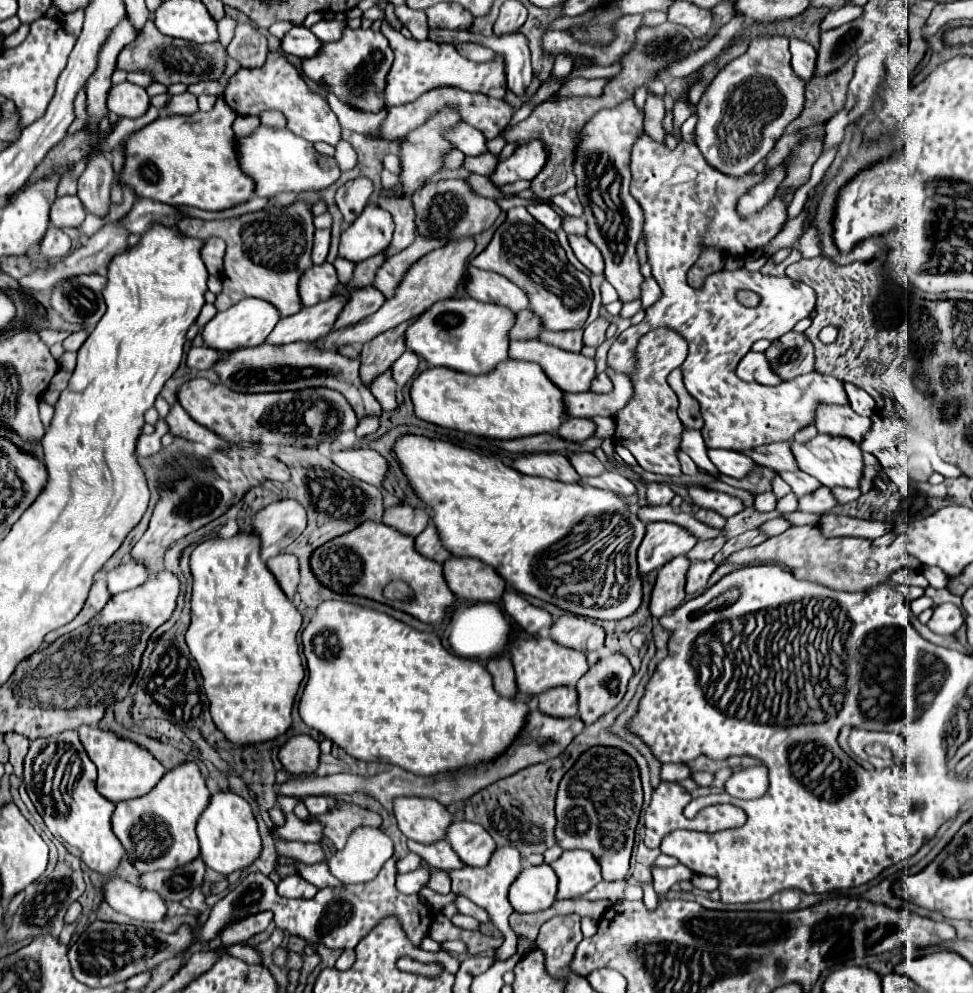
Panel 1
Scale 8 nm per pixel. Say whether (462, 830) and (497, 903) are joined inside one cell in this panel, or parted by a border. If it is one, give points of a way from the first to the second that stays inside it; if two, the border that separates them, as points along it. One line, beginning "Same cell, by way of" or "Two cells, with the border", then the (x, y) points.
Two cells, with the border (467, 866), (485, 867), (486, 865), (489, 865), (490, 859), (494, 856), (497, 846)

